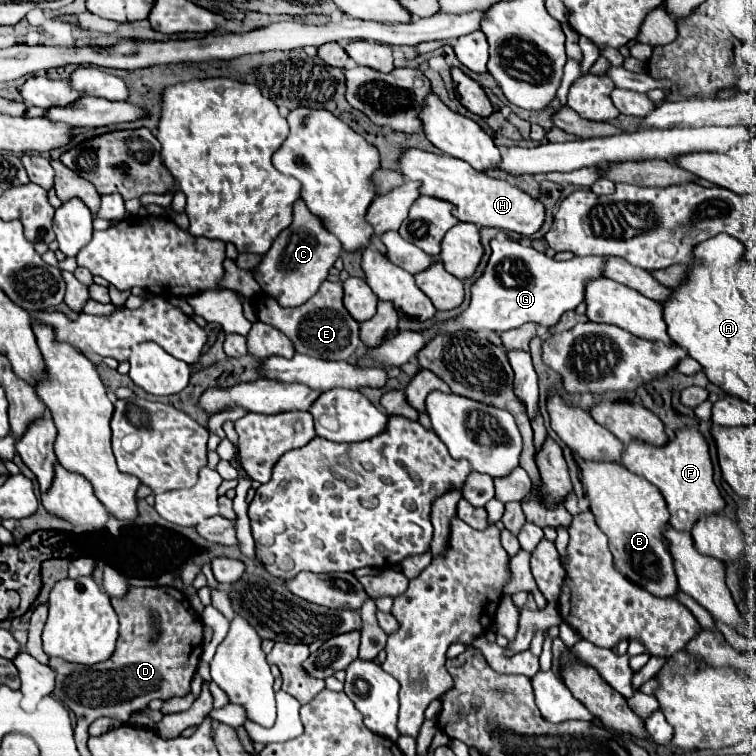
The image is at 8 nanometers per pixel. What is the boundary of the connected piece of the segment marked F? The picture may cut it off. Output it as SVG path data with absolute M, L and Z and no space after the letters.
M694 427L678 429L676 435L660 447L642 441L630 441L622 451L622 463L660 489L670 511L670 525L678 531L690 531L702 513L722 513L724 509L724 499L720 497L720 491L712 479L708 443Z

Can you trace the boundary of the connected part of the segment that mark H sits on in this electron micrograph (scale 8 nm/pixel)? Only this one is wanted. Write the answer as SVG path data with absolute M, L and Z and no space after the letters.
M404 151L400 159L400 169L408 179L420 181L420 193L436 199L444 199L454 205L454 215L458 221L474 223L478 227L496 227L504 231L514 231L524 237L532 237L546 219L544 205L524 193L520 187L488 177L482 171L476 171L470 167L466 161L448 157L448 155L436 155L436 153L426 153L426 151Z

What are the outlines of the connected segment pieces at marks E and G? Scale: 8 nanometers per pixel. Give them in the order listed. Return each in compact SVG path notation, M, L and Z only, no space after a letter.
M324 281L320 285L318 293L314 297L310 297L308 303L304 303L300 307L282 309L274 299L270 299L266 295L256 295L254 305L256 305L258 319L262 323L268 323L268 325L280 329L282 333L286 333L286 337L290 337L290 341L294 343L296 353L304 353L304 355L318 357L318 359L340 361L340 359L350 359L350 355L362 343L358 337L360 325L346 313L344 305L342 305L342 295L344 293L342 293L340 283Z
M492 239L492 255L490 261L486 265L484 275L472 285L472 301L468 305L468 309L456 319L458 323L462 323L464 327L472 329L472 331L508 331L508 329L516 329L524 323L536 323L542 327L552 327L554 323L558 323L558 317L562 317L562 313L566 311L574 311L582 301L584 301L584 289L588 285L590 279L598 279L604 277L604 257L574 257L570 261L556 261L546 257L544 253L536 251L534 247L524 247L518 241L512 239Z

